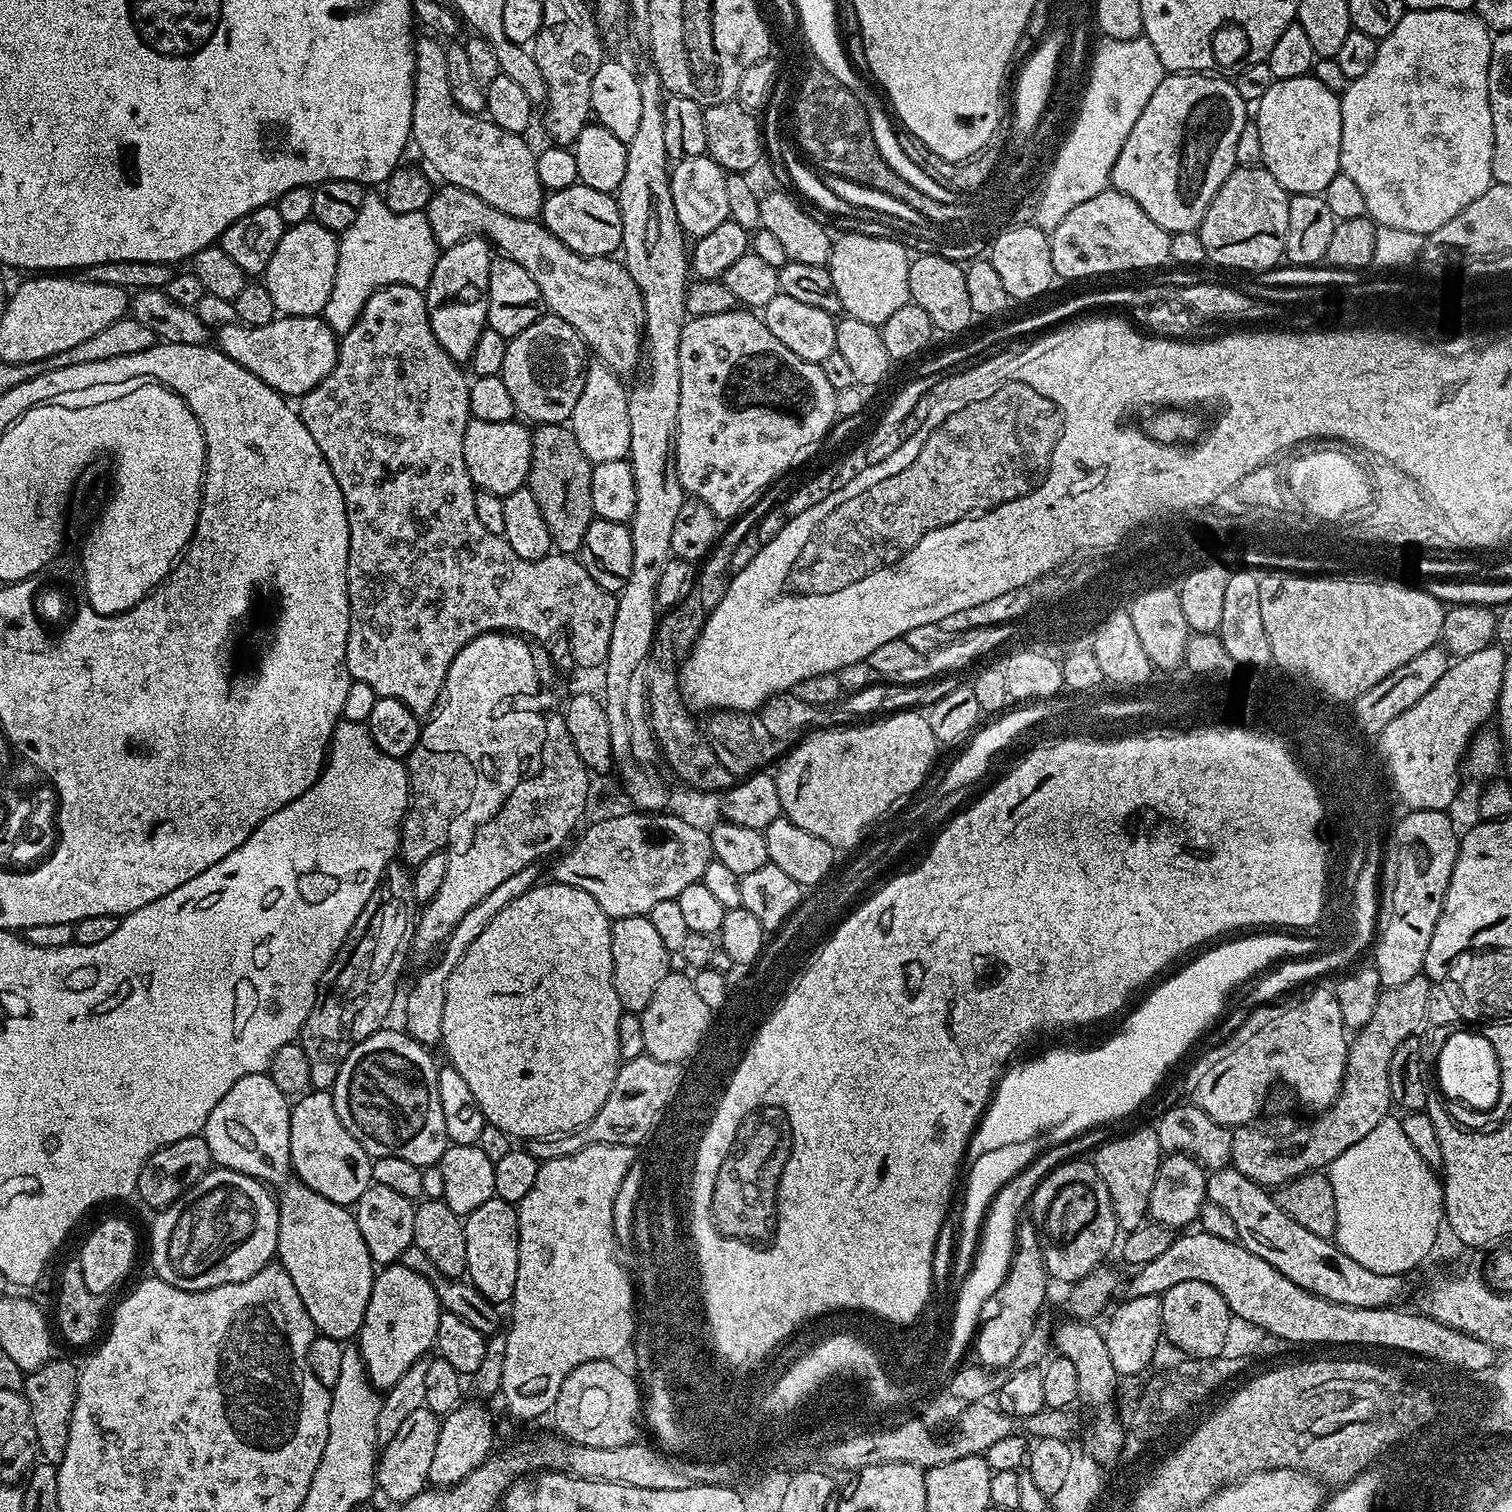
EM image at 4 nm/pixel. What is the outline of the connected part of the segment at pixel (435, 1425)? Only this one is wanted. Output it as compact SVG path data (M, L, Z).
M419 1408L402 1422L402 1427L396 1431L394 1438L379 1449L376 1462L376 1486L379 1495L388 1500L403 1502L414 1498L419 1492L429 1487L428 1475L430 1462L434 1462L434 1450L438 1446L438 1430L441 1417L428 1408Z

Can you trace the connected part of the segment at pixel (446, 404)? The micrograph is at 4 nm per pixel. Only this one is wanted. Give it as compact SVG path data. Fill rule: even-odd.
M398 284L398 285L387 285L387 286L385 286L385 287L384 287L384 288L380 288L380 289L379 289L379 290L378 290L378 291L377 291L377 292L376 292L376 293L374 293L374 294L373 294L373 296L372 296L372 297L371 297L371 298L370 298L370 299L369 299L369 300L368 300L368 301L367 301L367 302L366 302L366 304L365 304L365 308L364 308L364 309L363 309L363 310L361 310L361 314L360 314L360 317L359 317L359 318L357 318L357 321L356 321L356 322L354 322L354 326L351 326L351 328L350 328L350 330L349 330L349 332L348 332L348 333L346 333L346 334L344 334L344 335L341 335L341 336L340 336L340 337L339 337L339 340L338 340L338 351L337 351L337 354L336 354L336 365L335 365L335 366L334 366L334 370L333 370L333 371L332 371L332 373L330 373L330 375L329 375L329 376L328 376L328 377L327 377L327 378L326 378L326 379L324 379L324 380L323 380L323 381L322 381L322 382L318 382L318 386L314 386L314 390L310 390L310 391L309 391L309 392L308 392L308 393L306 393L306 394L305 394L305 395L304 395L304 396L301 396L301 397L299 397L299 400L298 400L298 411L299 411L299 413L300 413L300 420L301 420L301 422L303 422L303 423L304 423L304 425L305 425L305 426L306 426L306 430L310 430L310 438L314 438L314 442L318 442L318 450L322 450L322 458L326 458L326 462L327 462L327 463L328 463L328 465L329 465L329 466L330 466L330 470L331 470L331 471L332 471L332 473L333 473L333 474L334 474L334 478L335 478L335 479L336 479L336 481L337 481L337 482L338 482L338 490L342 490L342 498L343 498L343 499L344 499L344 501L345 501L345 502L346 502L346 514L347 514L347 515L348 515L348 525L349 525L349 526L350 526L350 554L349 554L349 555L348 555L348 565L347 565L347 566L346 566L346 586L347 586L347 587L348 587L348 605L349 605L349 606L350 606L350 634L349 634L349 635L348 635L348 641L347 641L347 642L346 642L346 658L345 658L345 659L344 659L344 661L345 661L345 662L346 662L346 666L347 666L347 667L348 667L348 672L349 672L349 674L351 674L351 675L352 675L352 678L353 678L353 680L357 680L357 681L358 681L358 682L366 682L366 686L370 686L370 690L374 690L374 691L375 691L375 692L376 692L376 694L377 694L377 697L381 697L381 696L385 696L385 697L386 697L386 698L398 698L398 702L402 702L402 703L403 703L403 704L405 704L405 705L406 705L406 706L407 706L407 708L408 708L408 709L410 709L410 710L411 710L411 712L414 712L414 713L417 713L417 714L428 714L428 713L429 713L429 712L430 712L430 711L432 711L432 708L433 708L433 707L434 707L434 706L435 706L435 704L436 704L436 699L437 699L437 698L438 698L438 696L439 696L439 692L440 692L440 691L441 691L441 690L442 690L442 688L443 688L443 680L444 680L444 679L445 679L445 678L446 678L446 674L447 674L447 671L448 671L448 669L450 669L450 664L451 664L451 663L452 663L452 662L453 662L453 660L454 660L454 658L455 658L455 655L456 655L456 654L458 654L458 652L459 652L459 651L460 651L460 650L462 650L462 648L463 648L463 647L464 647L464 646L466 646L466 644L467 644L467 643L468 643L468 642L470 642L470 641L471 641L471 640L472 640L472 639L474 639L474 638L478 638L478 636L479 636L479 635L482 635L482 634L483 634L483 633L484 633L484 632L505 632L505 633L515 633L515 634L519 634L519 635L520 635L520 636L522 636L522 637L524 637L524 638L531 638L531 637L530 637L530 636L536 636L536 635L538 635L538 634L539 634L539 632L540 632L540 620L541 620L541 622L542 622L542 623L544 623L544 624L553 624L553 626L554 626L554 627L556 627L556 630L566 630L566 632L567 632L567 635L568 635L568 636L569 636L569 637L570 637L570 639L571 639L571 642L572 642L572 656L573 656L573 657L574 657L574 658L575 658L575 659L576 659L576 663L577 663L577 665L579 665L579 667L580 667L580 668L581 668L581 669L582 669L582 668L583 668L583 667L584 667L584 668L596 668L596 669L599 669L599 668L600 668L600 667L601 667L601 665L603 665L603 663L604 663L604 661L605 661L605 660L607 660L607 658L608 658L608 651L609 651L609 650L610 650L610 633L612 633L612 632L613 632L613 631L614 631L614 614L615 614L615 613L616 613L616 596L615 596L615 595L613 595L613 593L610 593L610 592L607 592L607 590L605 590L605 588L603 588L603 587L602 587L602 586L598 586L598 582L594 582L594 578L590 578L590 574L589 574L589 573L588 573L588 571L587 571L587 570L586 570L586 569L585 569L585 568L584 568L584 565L583 565L583 564L581 564L581 563L580 563L580 561L579 561L579 559L577 559L577 557L576 557L576 556L575 556L575 555L572 555L572 554L549 554L549 555L547 555L547 556L543 556L543 558L541 558L541 560L527 560L527 559L526 559L526 558L518 558L518 554L514 554L514 550L510 550L510 546L509 546L509 545L508 545L508 544L507 544L507 542L505 542L505 541L504 541L504 537L503 537L503 536L499 536L499 535L498 535L498 534L490 534L490 530L486 530L486 526L482 526L482 522L478 522L478 513L477 513L477 512L475 512L475 511L474 511L474 498L475 498L475 497L476 497L476 494L477 494L477 489L476 489L476 488L475 488L475 487L474 487L474 485L473 485L473 483L472 483L472 475L471 475L471 474L470 474L470 473L468 473L468 467L467 467L467 466L466 466L466 462L465 462L465 461L464 461L464 451L463 451L463 450L462 450L462 442L463 442L463 441L464 441L464 431L465 431L465 430L466 430L466 426L467 426L467 425L468 425L468 421L469 421L469 419L470 419L470 413L469 413L469 411L468 411L468 407L469 407L469 406L470 406L470 394L469 394L469 393L468 393L468 385L469 385L469 383L470 383L470 380L469 380L469 377L468 377L468 376L467 376L467 375L466 375L466 372L465 372L465 376L466 376L466 377L464 377L464 372L463 372L463 370L462 370L462 369L460 369L460 368L463 368L463 367L461 367L461 365L460 365L460 364L459 364L459 363L457 363L457 361L455 361L455 360L452 360L452 359L451 359L451 358L450 358L450 354L446 354L446 350L442 350L442 346L438 346L438 338L434 338L434 334L433 334L433 333L432 333L432 327L431 327L431 326L430 326L430 322L429 322L429 321L428 321L428 307L427 307L427 306L426 306L426 295L425 295L425 293L424 293L424 292L423 292L423 291L421 291L421 289L419 289L419 288L415 288L415 287L414 287L414 286L408 286L408 285L400 285L400 284Z

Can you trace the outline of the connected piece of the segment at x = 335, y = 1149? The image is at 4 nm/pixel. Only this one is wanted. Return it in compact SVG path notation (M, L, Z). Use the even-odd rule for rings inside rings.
M308 1090L300 1101L291 1105L290 1158L295 1179L301 1180L310 1190L322 1194L335 1204L355 1205L358 1198L372 1182L373 1157L342 1126L338 1110L334 1110L334 1098L328 1090Z

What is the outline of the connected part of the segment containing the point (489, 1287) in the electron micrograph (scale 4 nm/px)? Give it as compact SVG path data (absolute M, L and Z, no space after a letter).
M493 1198L482 1202L478 1210L463 1217L466 1234L467 1279L487 1300L500 1306L502 1302L511 1301L514 1294L514 1282L518 1278L518 1230L517 1209L504 1200Z

